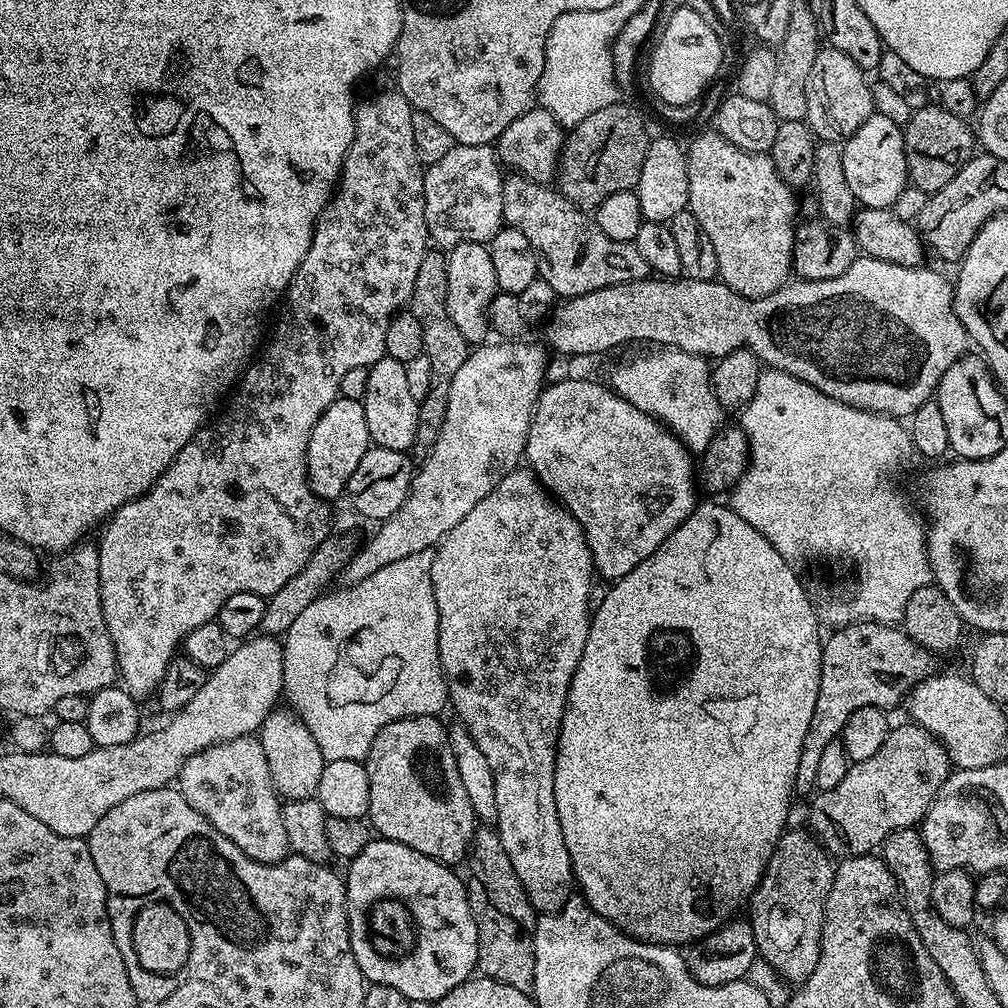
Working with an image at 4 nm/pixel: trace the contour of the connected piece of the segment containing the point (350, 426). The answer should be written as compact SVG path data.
M338 398L325 410L310 434L308 447L308 481L315 496L332 502L335 496L343 497L347 482L353 477L358 462L370 447L370 430L366 430L366 410L358 400Z

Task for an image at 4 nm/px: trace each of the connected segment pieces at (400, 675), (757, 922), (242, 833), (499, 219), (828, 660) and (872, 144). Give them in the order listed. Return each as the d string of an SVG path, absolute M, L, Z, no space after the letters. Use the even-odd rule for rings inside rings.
M376 584L340 586L336 590L337 592L332 592L333 590L325 591L323 596L318 597L314 602L310 602L310 606L306 606L306 610L302 610L302 614L298 614L298 618L294 618L294 626L290 626L290 630L283 637L284 692L286 693L287 703L291 705L296 715L310 730L310 734L314 734L314 742L318 742L325 761L363 761L367 757L376 735L390 722L405 720L411 716L439 717L441 715L440 711L443 710L444 706L446 708L449 703L448 684L444 680L444 671L440 665L440 656L438 655L438 632L408 632L408 620L404 620L404 624L388 624L388 648L392 648L392 652L388 652L388 660L392 660L392 680L388 680L388 688L392 688L392 692L384 692L384 640L380 640L380 628L376 628L376 632L372 632L372 620L368 620L368 628L364 628L364 600L388 600L388 592L392 592L392 584L380 584L380 588L376 588ZM412 644L424 644L424 652L428 652L428 656L424 656L424 664L420 664L420 656L416 656L416 648L412 648Z
M788 828L776 844L760 885L750 897L750 923L759 955L786 982L803 982L818 966L826 898L834 882L833 857L804 828Z
M259 735L227 740L194 754L182 766L178 787L186 802L190 802L194 810L204 815L212 823L214 830L226 834L226 838L230 838L230 842L234 842L238 850L242 850L242 854L263 864L276 864L289 855L286 826L282 823L282 800L272 784L270 766L266 766L266 750L262 750Z
M456 144L448 154L443 155L438 162L434 162L426 168L424 173L424 213L426 214L426 226L428 235L433 245L441 249L450 250L462 242L478 242L479 244L488 244L498 234L500 228L505 227L504 215L502 214L502 190L504 189L504 180L502 179L502 165L497 157L496 149L492 144Z
M862 620L837 627L833 632L836 633L822 644L818 702L814 702L814 718L810 718L806 742L802 742L802 758L796 775L796 792L800 794L811 793L816 788L814 777L818 774L822 753L829 742L843 733L854 710L862 706L892 710L899 700L901 703L907 697L917 682L933 671L933 653L921 644L915 644L904 633L903 627Z
M874 114L858 126L858 130L844 141L842 145L842 167L846 172L846 182L850 184L857 205L865 208L889 208L902 194L902 190L908 187L908 163L906 162L906 150L904 149L904 129L901 125L890 122L890 118Z

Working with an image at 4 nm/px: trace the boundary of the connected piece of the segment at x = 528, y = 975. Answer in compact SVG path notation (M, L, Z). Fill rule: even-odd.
M469 879L466 887L470 914L474 918L474 926L478 926L476 967L479 975L488 976L506 986L514 986L514 990L531 993L534 986L534 950L529 933L516 925L514 918L506 918L506 914L496 914L486 890L482 890L482 882Z

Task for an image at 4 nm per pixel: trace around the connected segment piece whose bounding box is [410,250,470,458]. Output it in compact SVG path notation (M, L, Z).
M429 250L422 258L422 266L418 266L418 274L414 277L414 290L410 301L410 310L414 318L418 318L418 326L422 326L422 342L426 358L430 358L430 390L426 390L426 398L419 400L418 430L414 452L424 458L438 440L442 422L446 421L447 398L449 397L451 379L461 369L470 353L470 345L462 334L458 334L458 326L450 322L450 314L446 314L446 266L448 257L443 251Z

